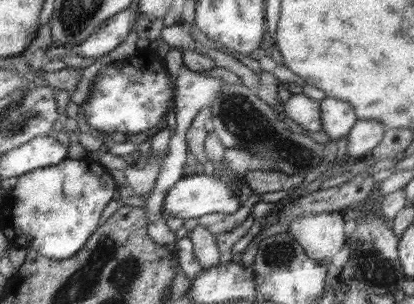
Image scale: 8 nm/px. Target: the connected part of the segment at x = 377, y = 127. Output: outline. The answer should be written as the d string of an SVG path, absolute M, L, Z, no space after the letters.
M358 119L347 135L347 159L356 159L371 152L383 140L386 128L377 120Z

